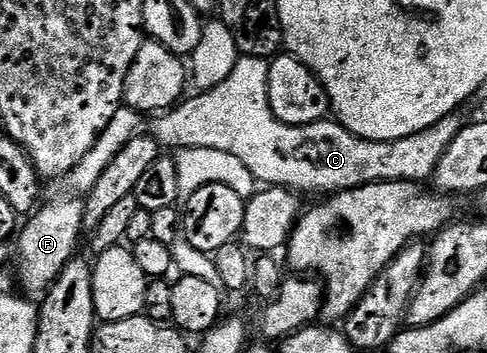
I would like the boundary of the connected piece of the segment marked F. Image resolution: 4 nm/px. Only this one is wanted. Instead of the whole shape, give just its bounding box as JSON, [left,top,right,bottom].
[19,197,84,295]

